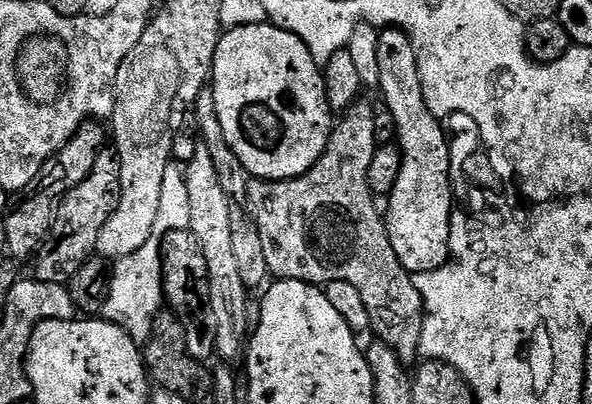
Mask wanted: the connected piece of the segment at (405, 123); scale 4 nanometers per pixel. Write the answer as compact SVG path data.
M402 35L399 41L379 44L380 83L377 88L386 100L386 109L394 120L394 129L398 132L398 145L402 148L402 162L398 165L398 178L394 181L394 190L390 193L390 206L384 209L384 220L388 239L392 243L392 251L396 251L396 259L410 274L436 272L451 258L449 249L450 219L456 210L456 194L450 180L450 158L452 145L446 141L446 133L442 130L443 122L435 117L434 112L424 103L424 91L418 74L416 51L410 38Z

